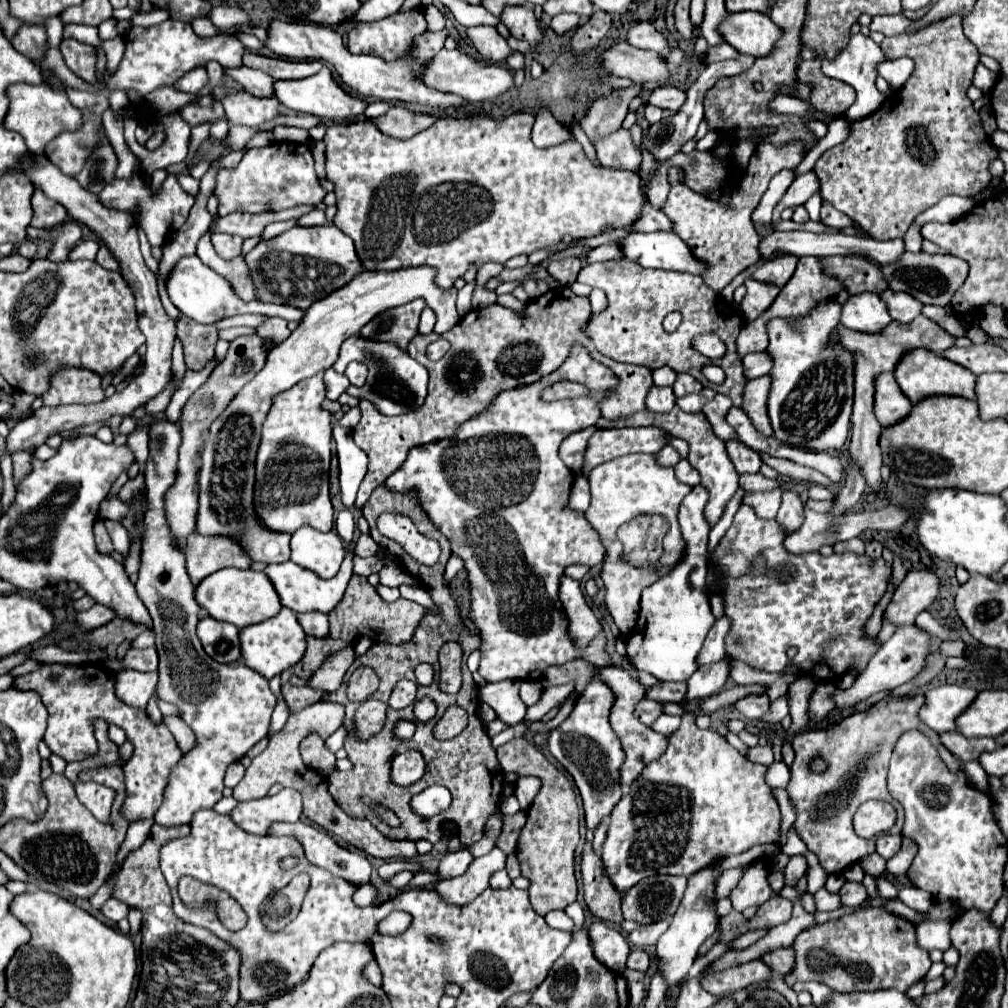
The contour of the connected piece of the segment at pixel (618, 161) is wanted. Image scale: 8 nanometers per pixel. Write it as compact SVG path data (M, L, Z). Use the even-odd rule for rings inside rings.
M618 129L614 135L596 143L598 161L604 167L618 167L624 171L634 171L638 175L638 167L642 165L642 155L634 149L630 131Z

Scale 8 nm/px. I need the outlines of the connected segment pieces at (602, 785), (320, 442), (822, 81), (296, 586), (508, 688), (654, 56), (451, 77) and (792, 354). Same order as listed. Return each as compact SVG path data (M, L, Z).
M592 681L578 697L570 717L548 737L548 749L552 757L574 777L574 783L582 795L588 829L596 829L602 817L610 815L612 807L622 797L618 767L624 761L624 751L608 723L612 703L614 693L610 687L606 687L602 681Z
M318 373L280 393L264 421L256 457L254 507L262 523L272 531L294 533L302 525L316 527L318 531L334 527L334 509L328 493L332 425L330 413L322 409L322 403L324 373Z
M800 61L798 65L798 79L806 85L812 87L812 95L810 95L810 103L830 115L830 117L838 117L844 115L846 109L854 103L856 95L854 89L842 81L830 79L820 71L820 63L818 61Z
M348 555L338 571L336 577L332 579L322 579L316 573L312 573L310 569L302 569L300 565L286 561L286 563L278 563L278 565L266 565L264 573L268 575L268 579L274 583L276 593L280 595L280 601L284 607L298 611L298 613L306 613L306 611L322 611L328 613L332 607L336 607L346 591L346 583L352 577L352 557Z
M500 681L500 683L488 683L480 689L480 699L488 703L502 721L508 725L516 725L526 715L526 705L518 697L520 681Z
M618 43L604 55L606 69L616 77L628 77L634 83L658 83L658 87L672 85L668 63L654 51L642 51L628 43Z
M442 49L430 61L430 65L424 73L424 81L426 81L426 85L430 85L438 91L460 95L470 103L484 103L484 101L496 99L496 97L504 95L506 91L514 89L514 75L510 73L508 67L502 67L502 65L476 65L476 61L470 55L466 55L458 49L454 49L454 51Z
M824 299L814 307L810 315L802 319L770 319L768 337L770 343L766 353L772 357L770 369L770 391L768 391L768 417L774 429L774 437L786 445L802 447L808 451L840 451L848 439L850 413L852 413L852 395L854 395L854 365L852 355L842 347L830 347L828 335L840 322L841 304L836 299Z

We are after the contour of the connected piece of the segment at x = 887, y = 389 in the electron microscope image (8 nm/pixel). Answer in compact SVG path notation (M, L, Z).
M892 373L878 375L878 379L874 379L874 389L874 415L882 427L890 427L910 413L912 403L902 395Z

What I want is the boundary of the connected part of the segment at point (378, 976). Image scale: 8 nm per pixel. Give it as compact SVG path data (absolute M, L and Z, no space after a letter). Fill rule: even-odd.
M370 961L370 963L366 965L364 975L366 975L374 985L380 985L380 983L382 983L382 971L380 971L380 967L378 967L376 961Z

